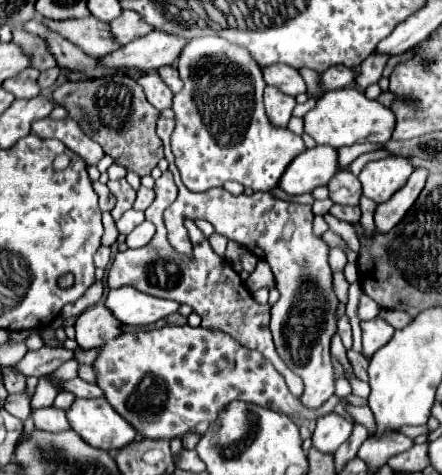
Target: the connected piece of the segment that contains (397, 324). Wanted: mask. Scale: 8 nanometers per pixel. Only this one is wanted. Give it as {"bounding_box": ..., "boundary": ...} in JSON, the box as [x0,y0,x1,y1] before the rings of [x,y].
{"bounding_box":[380,309,412,329],"boundary":[[[382,309],[380,317],[384,321],[388,321],[394,329],[402,329],[402,327],[406,327],[412,321],[412,317],[408,313],[404,313],[404,311],[386,311],[386,309]]]}

